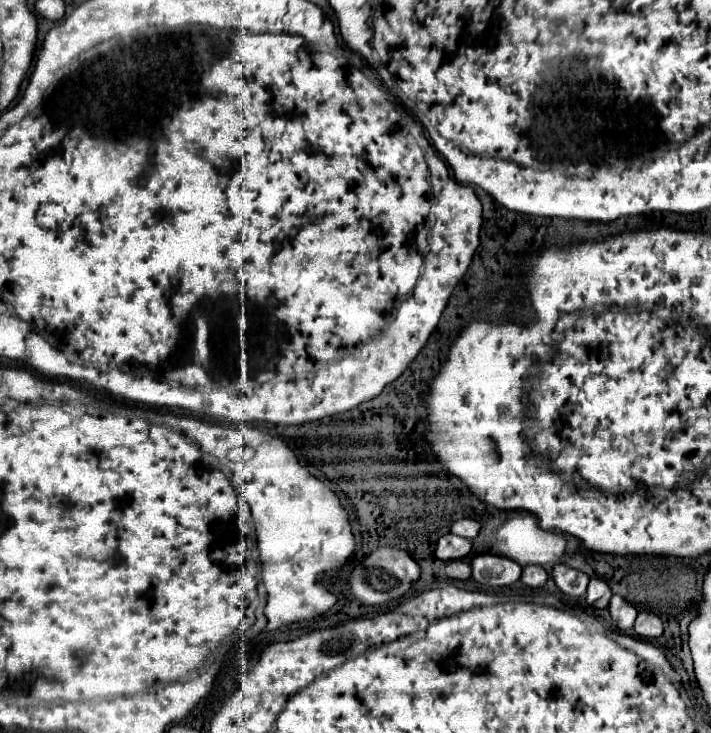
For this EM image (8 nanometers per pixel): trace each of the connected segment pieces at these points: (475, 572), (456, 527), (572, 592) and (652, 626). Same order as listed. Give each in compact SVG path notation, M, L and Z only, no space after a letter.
M476 555L470 565L472 579L484 587L506 587L522 575L522 567L516 561L498 555Z
M464 517L452 525L452 533L460 535L460 537L466 537L466 539L474 539L479 534L480 528L481 525L476 519Z
M556 565L552 569L552 579L554 579L556 587L564 595L570 595L570 597L582 597L588 587L588 575L578 569L566 567L566 565Z
M640 611L640 613L638 613L638 619L636 619L636 623L634 623L634 631L636 631L640 637L646 637L646 639L660 637L660 635L662 635L662 621L660 621L660 617L654 615L654 613Z

